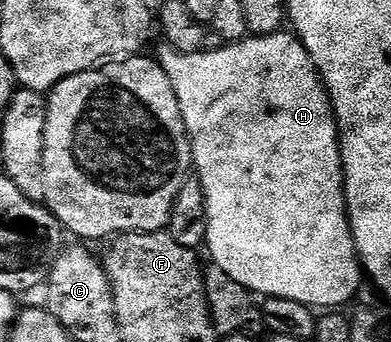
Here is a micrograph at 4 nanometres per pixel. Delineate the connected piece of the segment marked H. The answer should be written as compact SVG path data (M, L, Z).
M292 32L249 36L243 42L208 48L198 54L180 54L167 44L161 47L158 61L178 96L182 120L192 142L194 174L204 189L204 236L206 250L212 253L211 261L218 268L222 268L231 280L236 280L253 295L262 294L265 299L285 298L298 301L309 308L344 308L360 290L362 267L360 255L357 254L352 239L352 225L348 223L348 207L344 204L344 165L340 159L340 128L336 121L336 113L332 110L332 100L324 89L324 82L310 52L306 52L299 37Z

